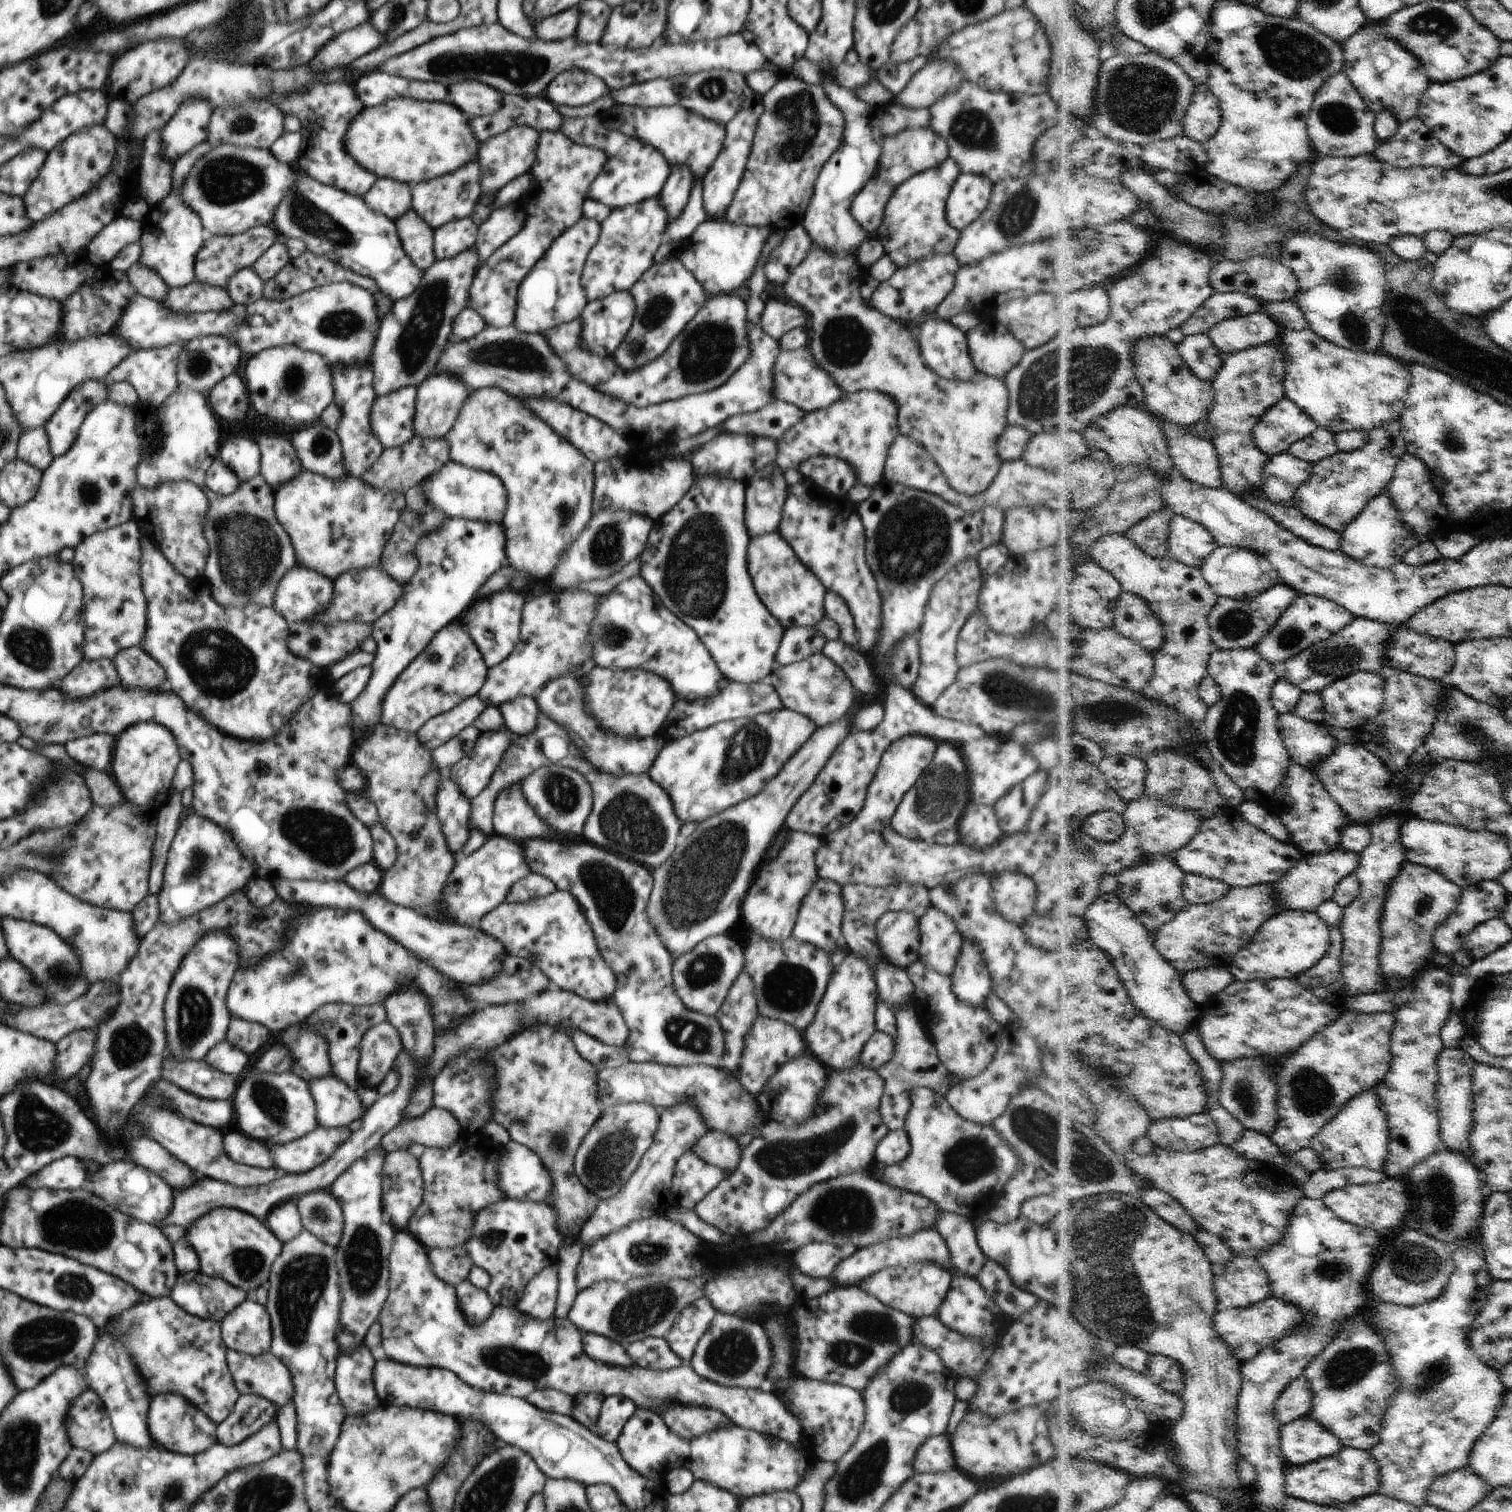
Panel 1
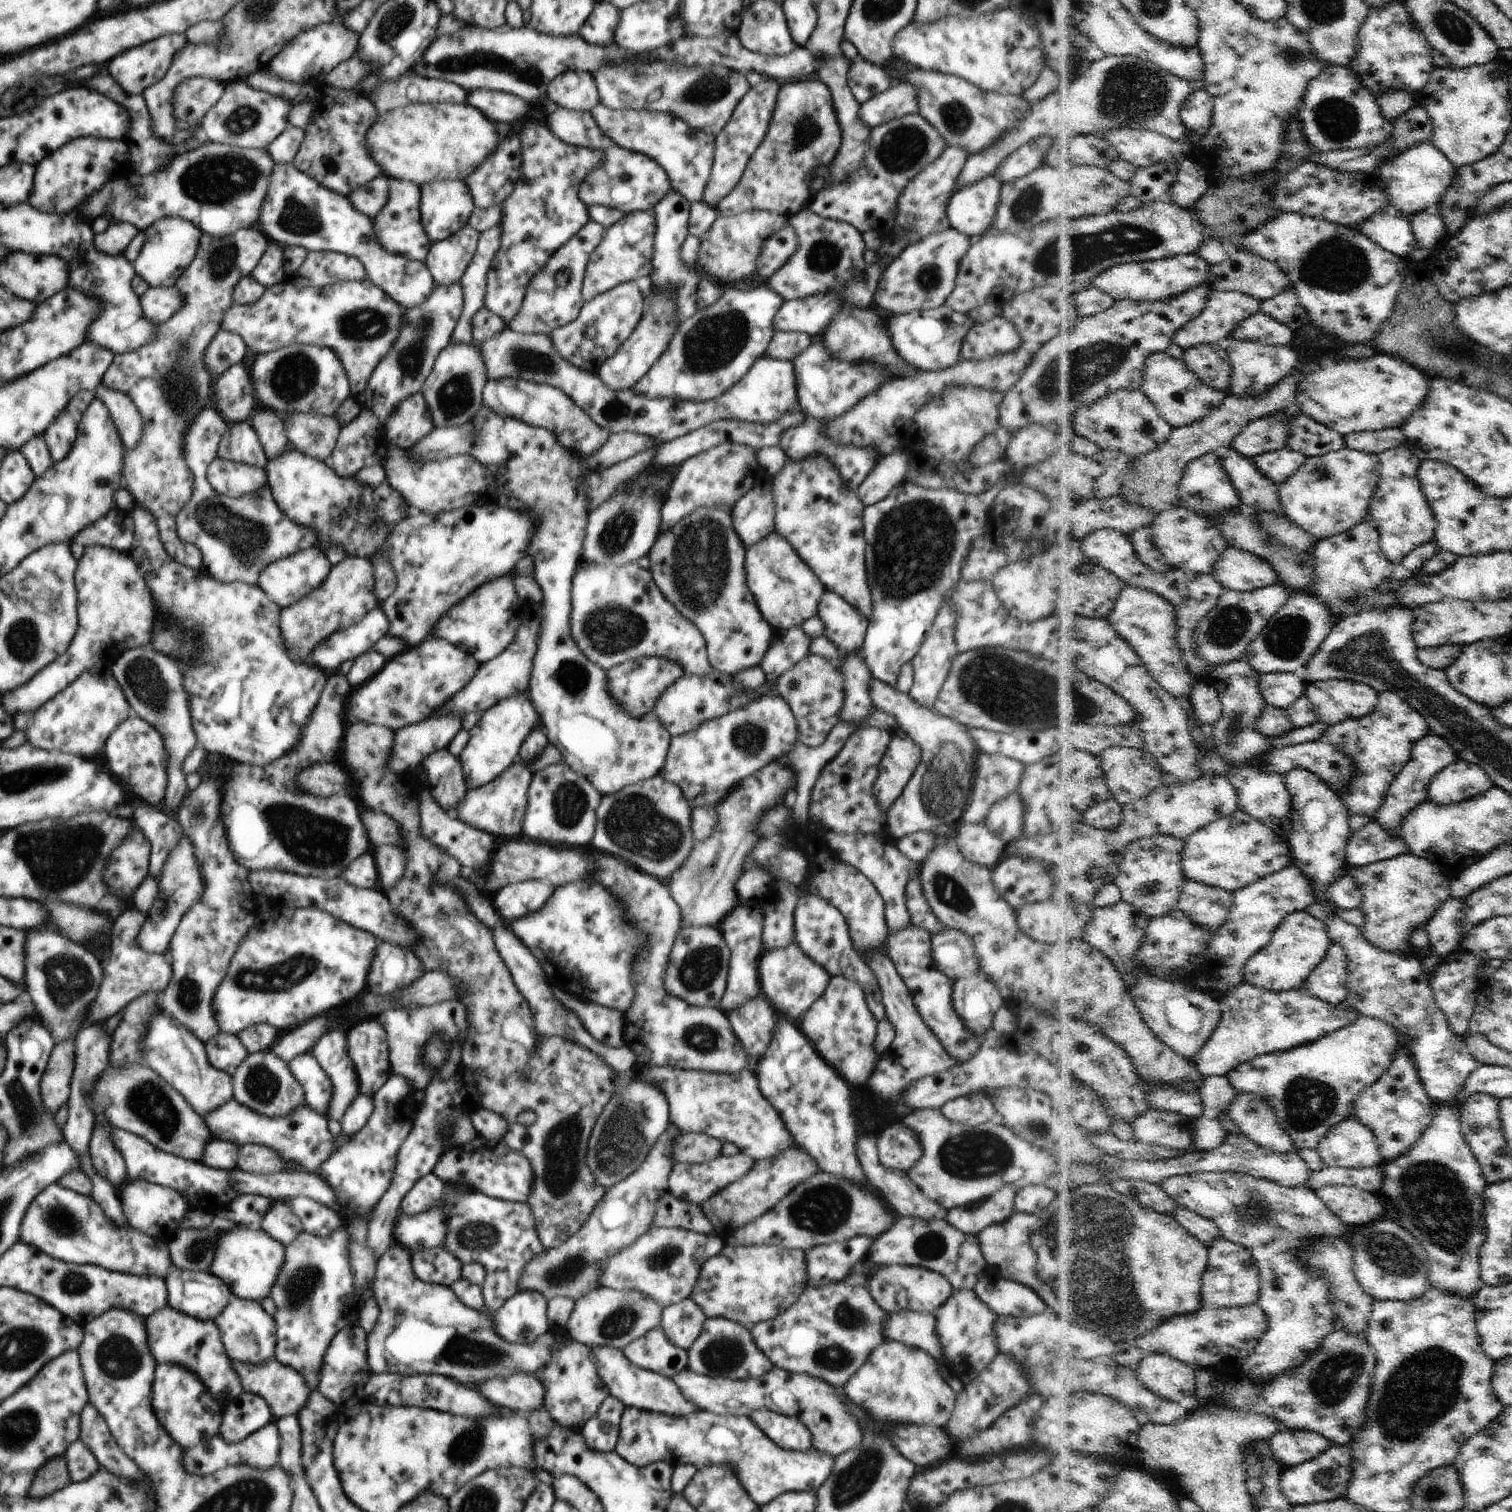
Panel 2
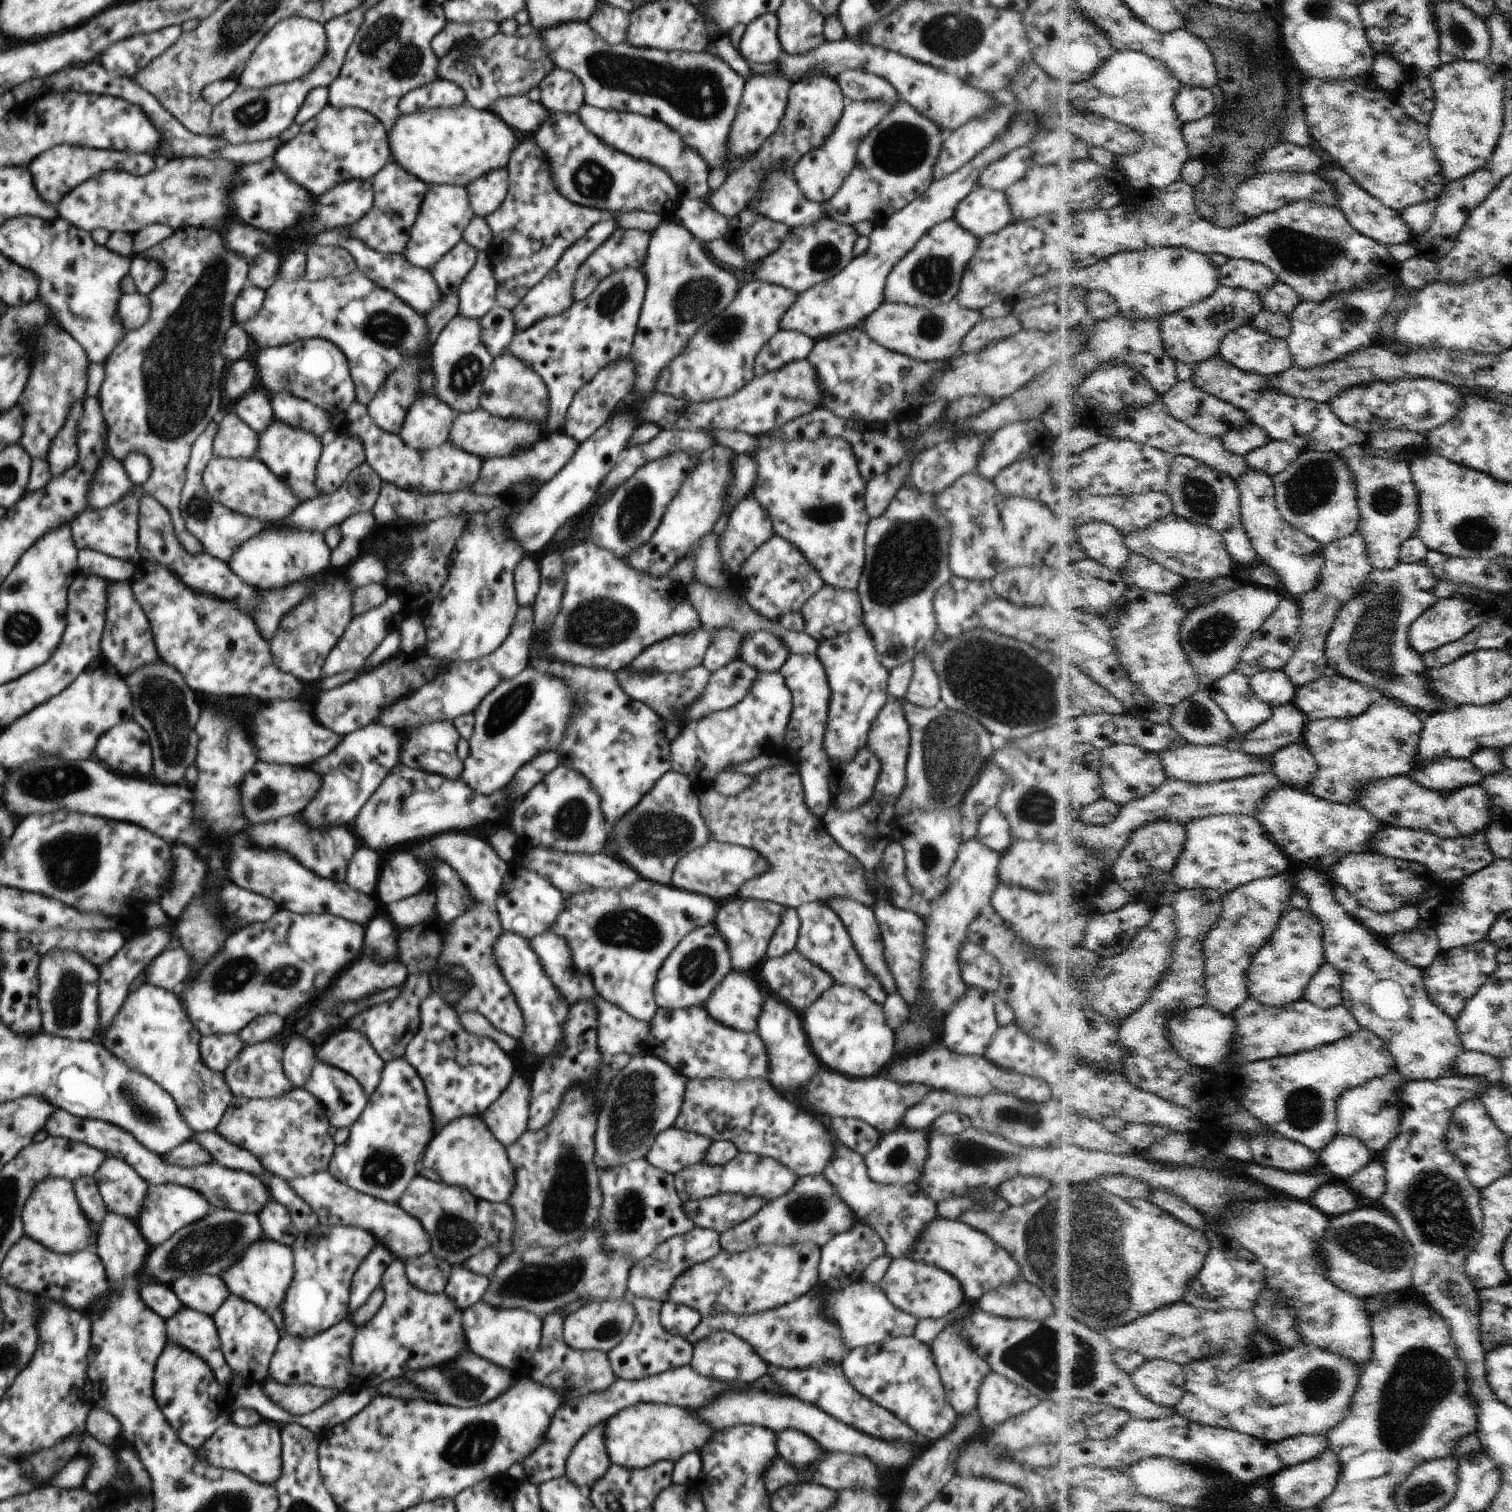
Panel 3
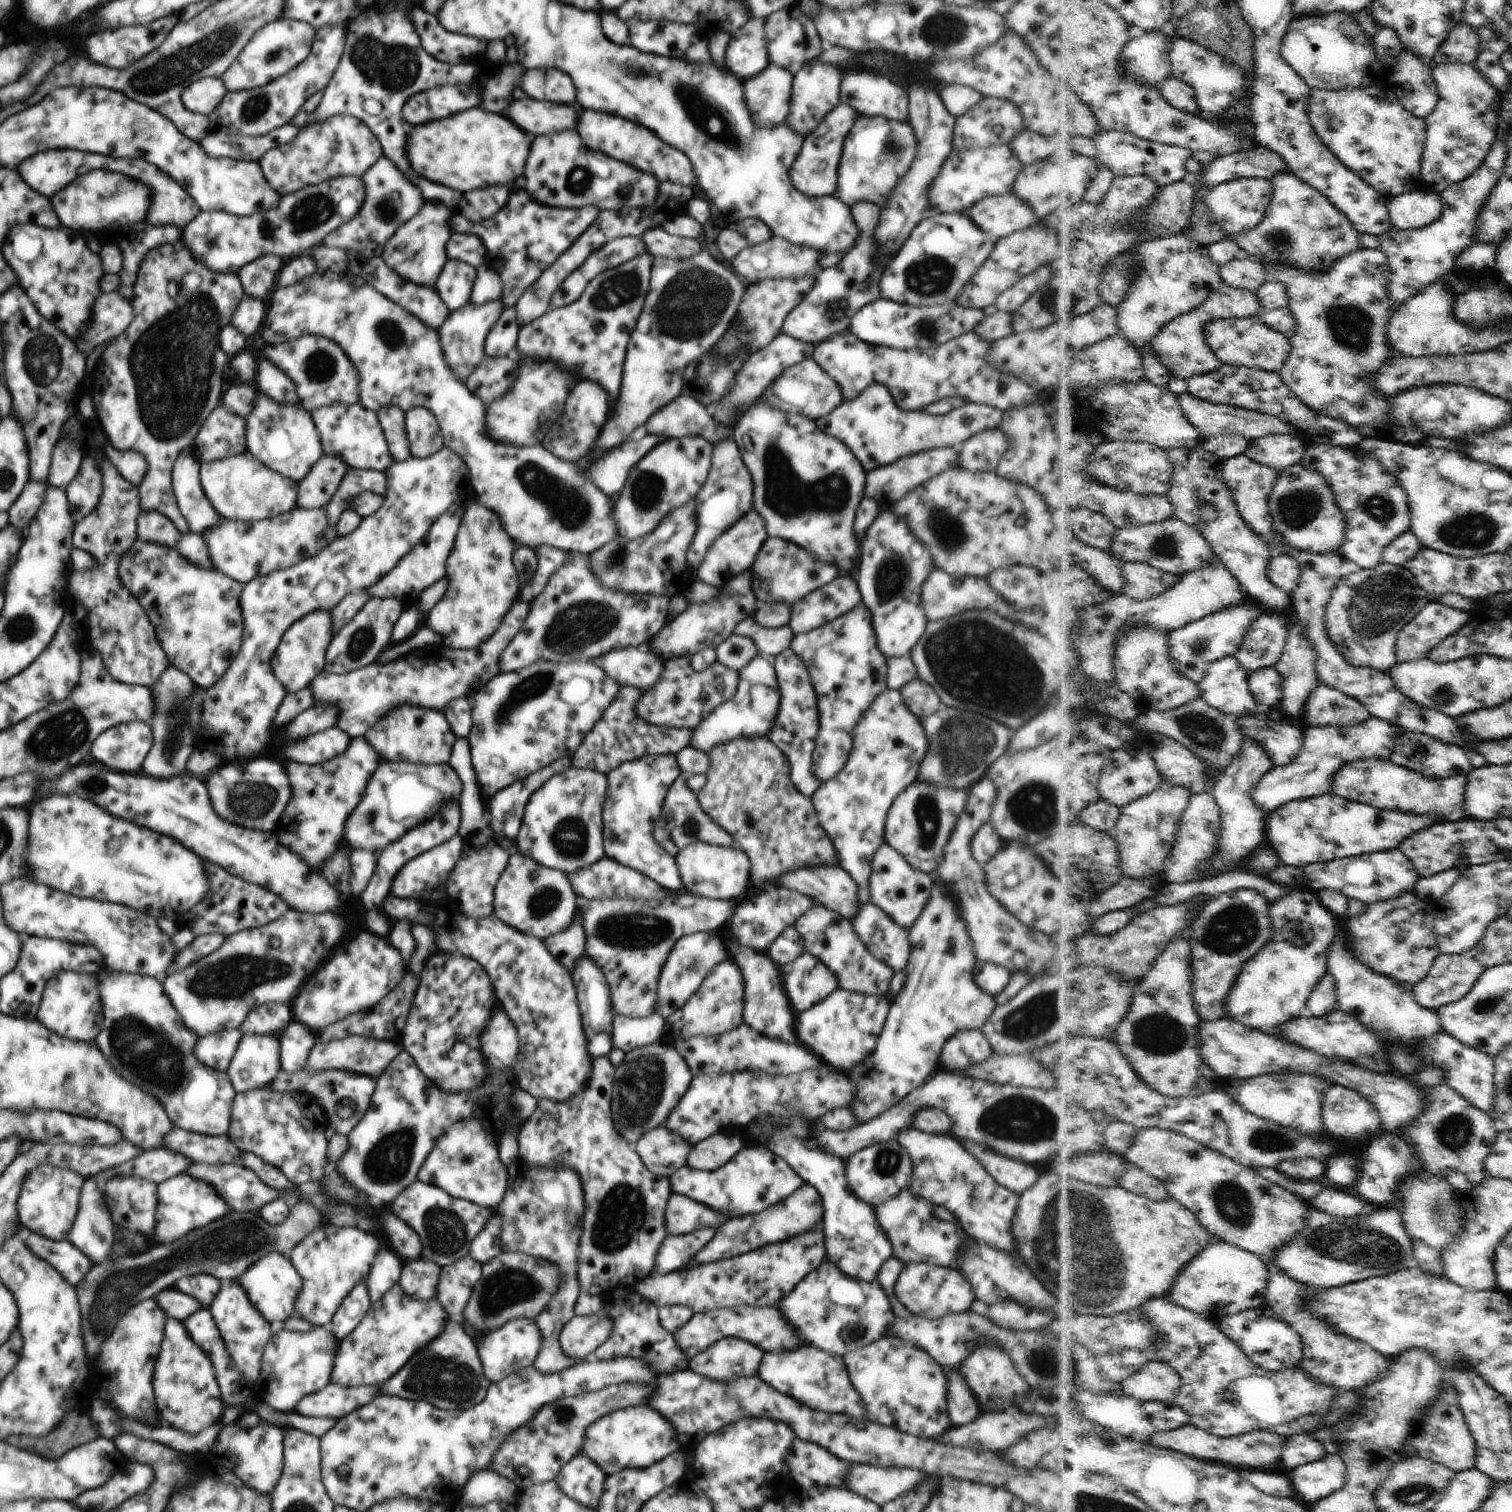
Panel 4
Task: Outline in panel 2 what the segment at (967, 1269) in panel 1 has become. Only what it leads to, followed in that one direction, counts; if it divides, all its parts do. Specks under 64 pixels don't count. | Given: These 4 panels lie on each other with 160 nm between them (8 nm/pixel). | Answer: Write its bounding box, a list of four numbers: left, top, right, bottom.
[856,1131,948,1220]

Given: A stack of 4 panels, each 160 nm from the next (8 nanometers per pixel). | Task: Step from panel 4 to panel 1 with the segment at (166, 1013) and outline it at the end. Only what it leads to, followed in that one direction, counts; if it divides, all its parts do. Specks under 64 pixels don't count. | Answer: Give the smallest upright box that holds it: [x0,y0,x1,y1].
[162,1050,236,1101]

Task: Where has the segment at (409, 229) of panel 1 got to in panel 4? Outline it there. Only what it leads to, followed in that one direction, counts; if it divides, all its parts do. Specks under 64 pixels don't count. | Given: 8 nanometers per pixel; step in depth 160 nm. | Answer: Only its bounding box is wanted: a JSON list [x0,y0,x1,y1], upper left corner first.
[323,157,423,256]

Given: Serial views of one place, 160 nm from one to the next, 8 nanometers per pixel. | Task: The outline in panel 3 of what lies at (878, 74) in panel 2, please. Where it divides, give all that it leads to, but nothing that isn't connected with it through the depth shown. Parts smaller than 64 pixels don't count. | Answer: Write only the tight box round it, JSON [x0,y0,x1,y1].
[836,69,900,101]

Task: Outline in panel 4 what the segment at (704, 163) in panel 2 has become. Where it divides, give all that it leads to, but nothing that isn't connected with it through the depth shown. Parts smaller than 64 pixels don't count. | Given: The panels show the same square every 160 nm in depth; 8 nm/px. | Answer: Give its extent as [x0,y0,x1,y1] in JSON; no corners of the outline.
[576,109,698,189]

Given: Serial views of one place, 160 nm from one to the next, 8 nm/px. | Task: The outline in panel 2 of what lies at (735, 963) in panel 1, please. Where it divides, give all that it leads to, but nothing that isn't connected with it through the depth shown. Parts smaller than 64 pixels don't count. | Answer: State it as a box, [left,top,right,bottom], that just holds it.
[665,927,731,1007]

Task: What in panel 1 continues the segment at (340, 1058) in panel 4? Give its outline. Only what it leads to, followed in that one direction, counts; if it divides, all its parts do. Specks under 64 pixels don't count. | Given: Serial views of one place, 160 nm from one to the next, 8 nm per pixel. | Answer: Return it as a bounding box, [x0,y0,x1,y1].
[357,1020,402,1089]

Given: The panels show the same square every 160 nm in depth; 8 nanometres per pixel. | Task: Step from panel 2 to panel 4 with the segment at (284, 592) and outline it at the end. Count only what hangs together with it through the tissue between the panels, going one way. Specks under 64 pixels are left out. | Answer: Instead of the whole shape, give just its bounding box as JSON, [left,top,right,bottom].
[202,507,336,585]

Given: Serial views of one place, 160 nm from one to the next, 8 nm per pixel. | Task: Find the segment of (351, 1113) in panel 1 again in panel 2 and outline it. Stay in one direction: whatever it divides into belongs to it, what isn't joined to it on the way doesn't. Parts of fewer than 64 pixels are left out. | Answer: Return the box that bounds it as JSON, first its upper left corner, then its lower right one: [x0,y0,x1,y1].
[288,1052,333,1116]

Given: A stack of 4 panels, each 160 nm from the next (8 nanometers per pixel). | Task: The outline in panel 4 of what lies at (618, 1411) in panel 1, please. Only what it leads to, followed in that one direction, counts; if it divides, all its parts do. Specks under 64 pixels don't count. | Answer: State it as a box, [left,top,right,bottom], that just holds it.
[555,1453,607,1507]

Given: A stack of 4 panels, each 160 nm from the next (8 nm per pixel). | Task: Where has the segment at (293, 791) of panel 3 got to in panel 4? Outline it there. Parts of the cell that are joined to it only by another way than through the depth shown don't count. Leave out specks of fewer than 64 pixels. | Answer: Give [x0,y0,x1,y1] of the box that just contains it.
[206,758,292,832]

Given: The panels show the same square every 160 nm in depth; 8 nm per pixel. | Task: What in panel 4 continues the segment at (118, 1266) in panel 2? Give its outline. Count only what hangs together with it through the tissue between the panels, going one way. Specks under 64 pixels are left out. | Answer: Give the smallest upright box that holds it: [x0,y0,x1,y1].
[17,1165,85,1240]

